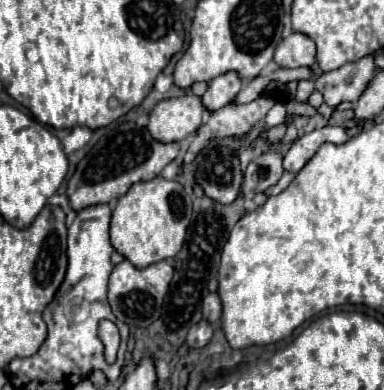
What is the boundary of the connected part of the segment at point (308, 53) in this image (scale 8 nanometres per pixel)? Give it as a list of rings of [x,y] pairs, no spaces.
[[[294,32],[280,42],[274,54],[274,62],[284,68],[312,66],[316,62],[316,46],[308,36]]]

